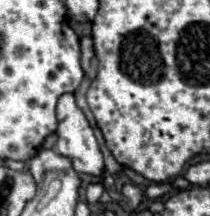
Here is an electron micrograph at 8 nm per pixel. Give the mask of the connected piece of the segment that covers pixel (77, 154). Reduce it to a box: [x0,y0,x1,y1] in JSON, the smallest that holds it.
[56,94,104,176]

